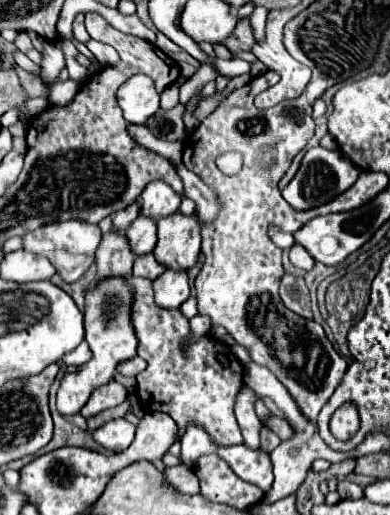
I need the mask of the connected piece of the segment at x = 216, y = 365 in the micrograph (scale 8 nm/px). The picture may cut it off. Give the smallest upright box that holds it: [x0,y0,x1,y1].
[127,276,243,444]

